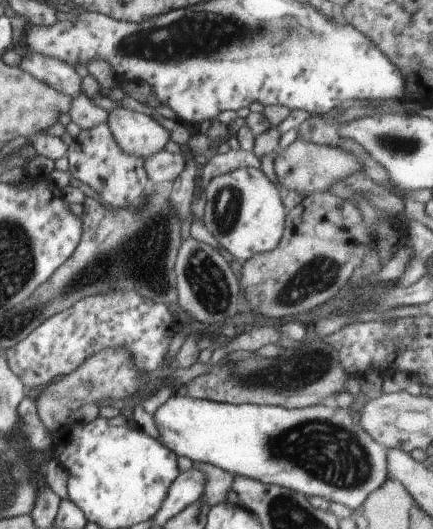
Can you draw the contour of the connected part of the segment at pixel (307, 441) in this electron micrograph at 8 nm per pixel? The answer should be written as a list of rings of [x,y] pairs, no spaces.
[[[172,394],[166,398],[166,402],[162,402],[156,412],[152,412],[152,422],[160,434],[158,441],[163,443],[168,450],[171,450],[176,456],[184,456],[192,462],[201,464],[211,464],[212,466],[221,468],[230,474],[238,476],[246,476],[254,480],[266,483],[268,485],[276,485],[286,490],[292,490],[292,492],[298,492],[302,494],[304,498],[318,496],[330,503],[343,504],[350,510],[358,512],[359,506],[367,500],[372,492],[379,488],[383,484],[384,478],[386,478],[386,470],[384,470],[384,448],[382,445],[374,444],[374,439],[362,429],[362,492],[360,492],[360,472],[358,472],[358,456],[360,456],[360,428],[358,424],[354,424],[352,420],[352,410],[349,409],[348,405],[341,404],[335,406],[334,403],[325,403],[322,405],[312,405],[311,407],[298,407],[298,408],[284,408],[280,406],[270,406],[270,404],[230,404],[230,403],[219,403],[214,401],[208,401],[204,399],[190,398],[188,395],[176,395]]]

